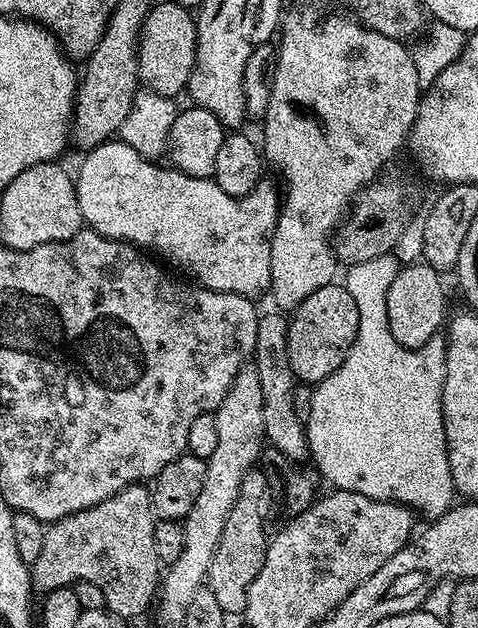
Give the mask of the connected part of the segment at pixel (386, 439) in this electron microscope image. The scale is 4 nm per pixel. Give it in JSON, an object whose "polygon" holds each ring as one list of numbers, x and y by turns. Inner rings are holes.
{"polygon":[[389,253,373,257,368,261,360,261,359,264,352,264,345,268,346,279,344,279,344,285,348,289,348,293,352,293,352,297,356,301,356,309,358,310,356,341,352,341,352,349,348,349,348,357,344,357,340,369,336,369,336,373,332,373,324,382,317,384,313,388,312,411,309,414,308,420,304,422,304,426,306,428,306,440,310,446,309,458,311,460,314,459,315,464,313,463,313,466,325,482,327,479,331,483,329,485,331,488,340,491,351,491,352,493,364,493,364,497,372,497,376,501,404,503,411,509,417,509,419,512,422,510,427,515,427,520,433,521,441,517,456,499,454,482,452,481,452,469,448,465,448,449,446,448,446,434,444,433,444,413,442,412,442,390,444,389,444,377,446,376,447,340,441,334,437,334,432,337,432,341,428,341,428,345,424,345,415,351,410,351,407,347,401,347,396,341,396,337,392,337,392,333,388,329,386,294,388,293,388,285,392,285,392,281,396,277,400,266,400,260,396,256,397,254]]}

